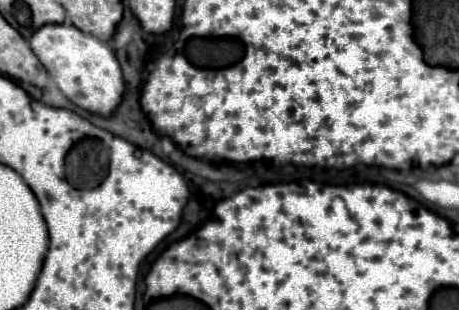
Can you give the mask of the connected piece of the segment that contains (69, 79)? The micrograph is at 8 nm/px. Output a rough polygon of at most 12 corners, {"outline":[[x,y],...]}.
{"outline":[[64,24],[30,46],[70,102],[104,118],[124,96],[110,44]]}

